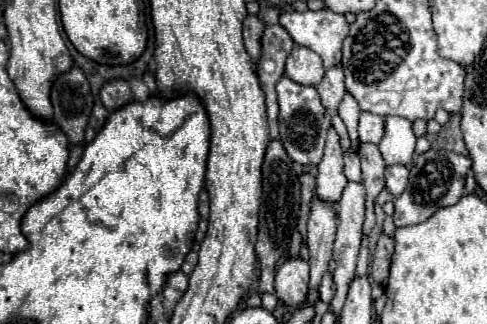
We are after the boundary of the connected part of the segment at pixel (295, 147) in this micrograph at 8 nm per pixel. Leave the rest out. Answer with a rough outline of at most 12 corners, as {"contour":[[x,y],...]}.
{"contour":[[276,84],[288,156],[318,164],[330,114],[314,86]]}

